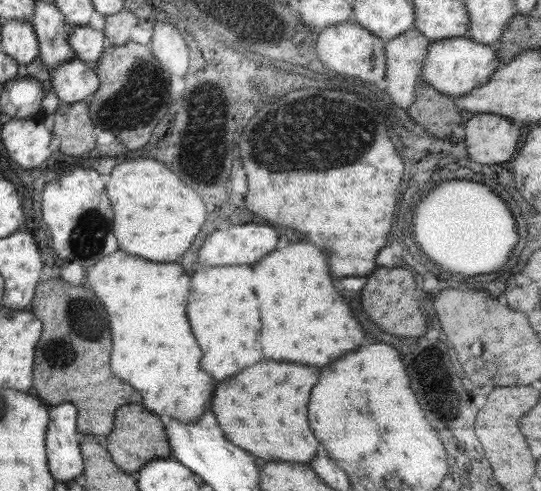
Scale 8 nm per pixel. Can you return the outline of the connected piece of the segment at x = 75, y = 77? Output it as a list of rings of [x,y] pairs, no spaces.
[[[75,57],[49,71],[51,90],[60,102],[75,103],[98,88],[98,77],[92,65]]]

